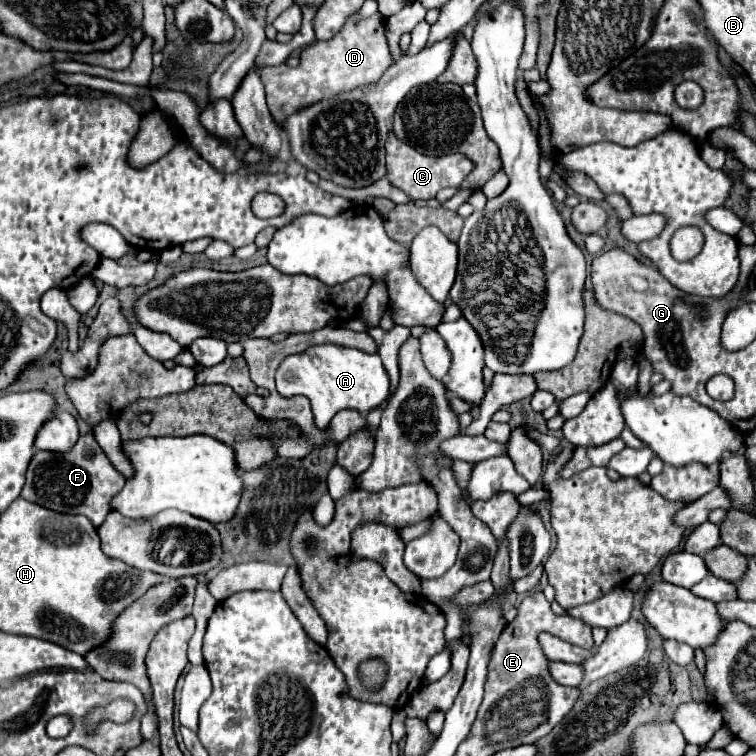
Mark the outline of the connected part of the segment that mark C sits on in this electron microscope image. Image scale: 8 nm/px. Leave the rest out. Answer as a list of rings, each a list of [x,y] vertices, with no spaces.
[[[389,134],[387,142],[385,142],[385,150],[387,150],[387,178],[393,186],[401,188],[405,194],[409,194],[413,200],[421,198],[421,200],[431,200],[435,198],[435,194],[441,188],[453,186],[459,188],[461,182],[473,172],[475,164],[463,156],[463,154],[443,154],[443,156],[425,156],[419,154],[413,146],[405,144],[403,140],[399,140],[395,134]]]

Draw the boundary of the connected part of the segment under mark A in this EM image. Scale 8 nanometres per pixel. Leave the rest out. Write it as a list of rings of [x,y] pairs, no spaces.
[[[321,344],[305,350],[305,354],[287,356],[277,378],[277,390],[281,396],[303,394],[311,400],[317,426],[329,426],[331,418],[339,410],[357,410],[361,414],[379,408],[389,398],[389,374],[383,368],[379,354],[365,354],[355,348],[343,348],[335,344]]]

